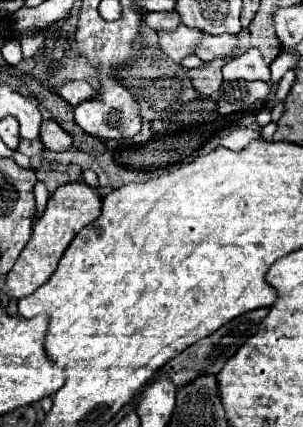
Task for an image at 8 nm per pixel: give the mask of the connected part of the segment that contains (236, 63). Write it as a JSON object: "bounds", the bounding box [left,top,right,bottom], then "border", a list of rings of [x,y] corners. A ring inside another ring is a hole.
{"bounds":[222,49,270,81],"border":[[[248,49],[246,53],[232,57],[224,67],[222,67],[224,81],[270,81],[270,69],[264,63],[262,55],[258,49]]]}

